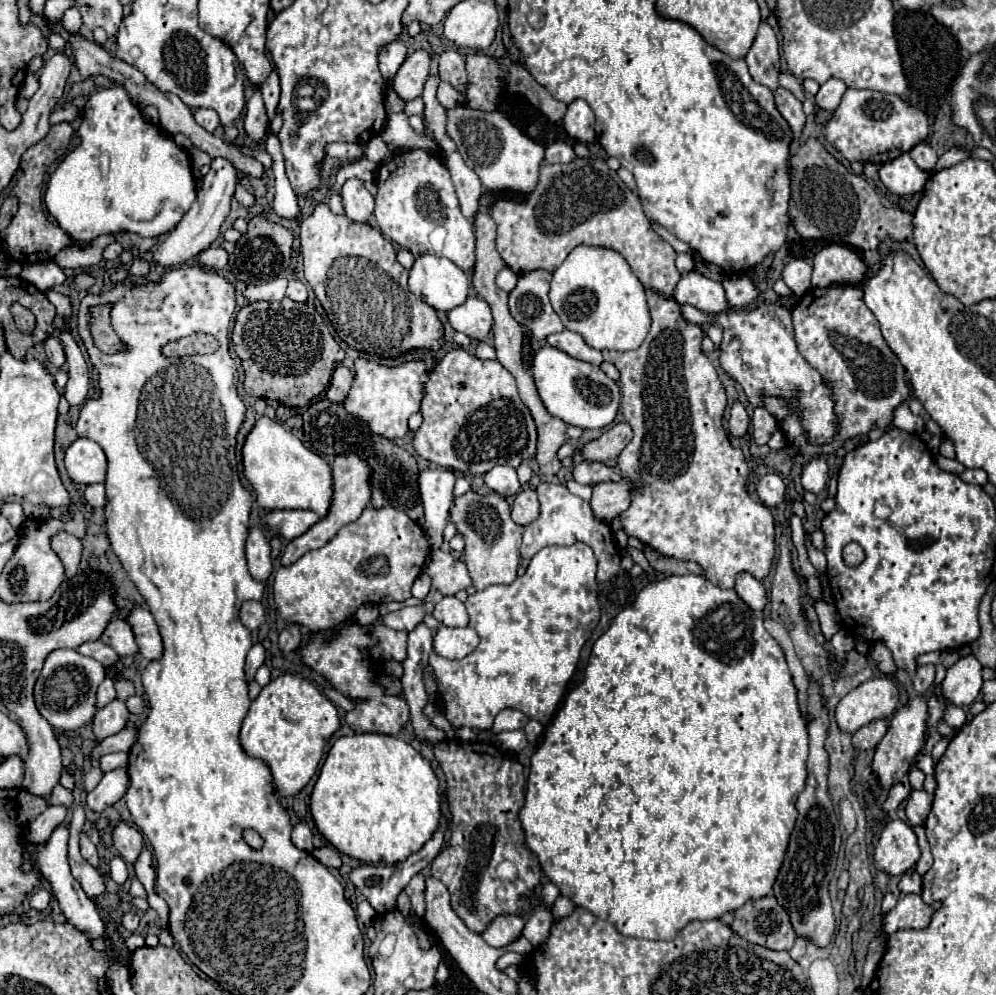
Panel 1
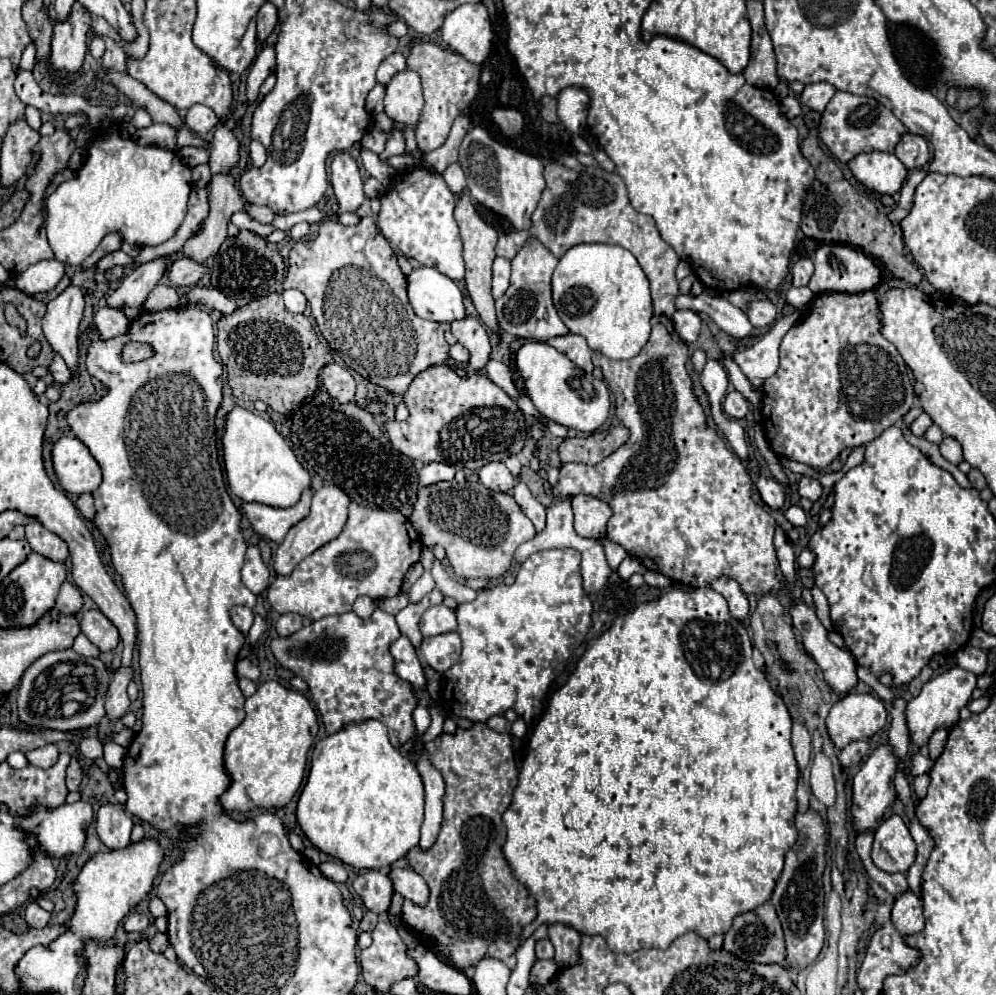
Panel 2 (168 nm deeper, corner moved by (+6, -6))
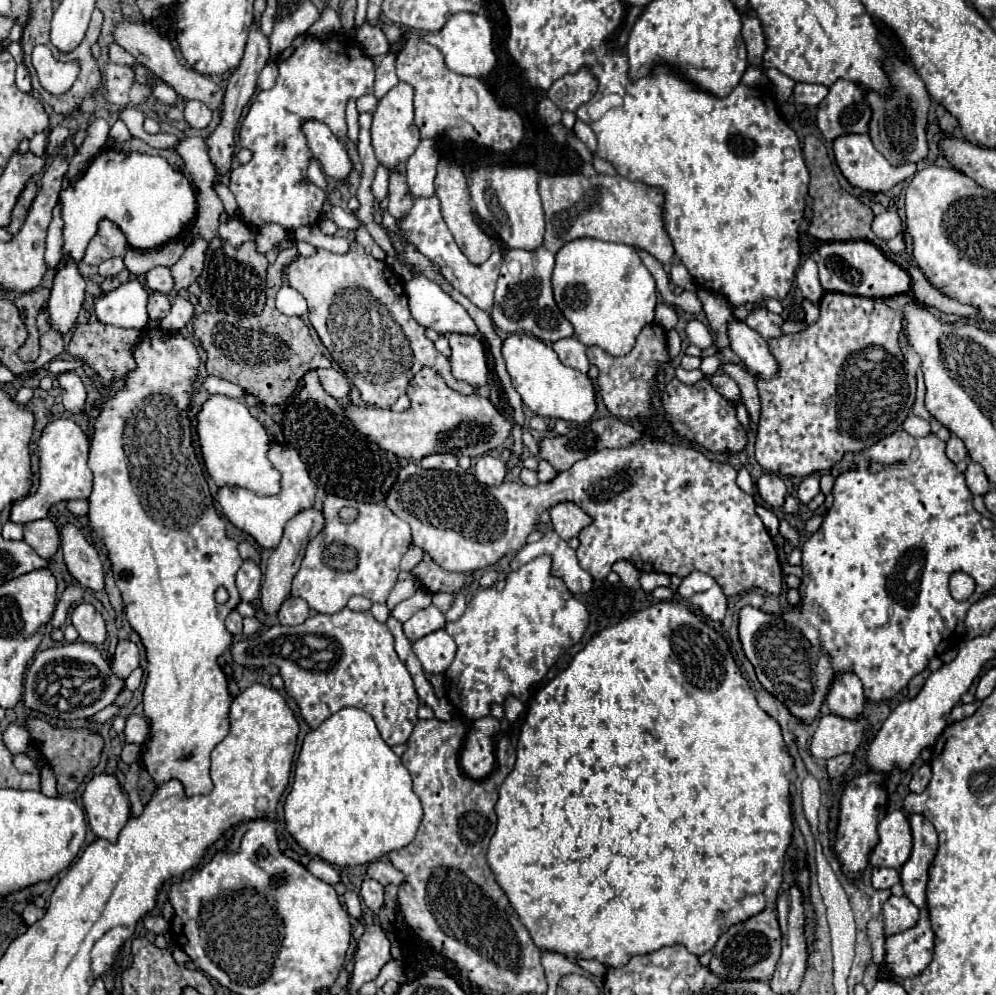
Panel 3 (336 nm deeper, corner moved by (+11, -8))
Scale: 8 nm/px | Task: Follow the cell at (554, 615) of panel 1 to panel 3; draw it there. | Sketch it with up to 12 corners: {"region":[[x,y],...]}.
{"region":[[549,556],[481,588],[447,634],[467,722],[523,704],[587,608]]}

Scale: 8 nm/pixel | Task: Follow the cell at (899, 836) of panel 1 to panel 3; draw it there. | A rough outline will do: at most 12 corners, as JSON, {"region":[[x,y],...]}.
{"region":[[901,810],[879,822],[869,864],[899,870],[911,854]]}

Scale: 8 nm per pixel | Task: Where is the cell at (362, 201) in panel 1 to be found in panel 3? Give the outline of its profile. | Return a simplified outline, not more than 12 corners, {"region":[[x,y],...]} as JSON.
{"region":[[303,122],[323,172],[347,184],[353,172],[345,146],[321,122]]}

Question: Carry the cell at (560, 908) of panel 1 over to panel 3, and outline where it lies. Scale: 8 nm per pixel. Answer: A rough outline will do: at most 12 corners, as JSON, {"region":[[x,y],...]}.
{"region":[[575,958],[575,964],[581,964],[585,972],[603,978],[603,964],[597,960]]}

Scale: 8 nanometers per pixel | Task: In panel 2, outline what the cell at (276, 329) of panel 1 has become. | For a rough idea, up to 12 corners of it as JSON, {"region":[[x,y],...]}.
{"region":[[272,292],[216,322],[238,400],[292,412],[334,362]]}

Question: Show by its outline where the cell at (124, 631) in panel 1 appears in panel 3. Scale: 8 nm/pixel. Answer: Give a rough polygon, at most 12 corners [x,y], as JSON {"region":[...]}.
{"region":[[77,604],[71,624],[83,642],[99,646],[107,638],[101,612]]}

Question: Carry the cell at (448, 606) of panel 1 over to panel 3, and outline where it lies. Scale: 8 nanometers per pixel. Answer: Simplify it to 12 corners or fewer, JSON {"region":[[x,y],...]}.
{"region":[[435,606],[413,614],[403,632],[411,642],[445,628]]}

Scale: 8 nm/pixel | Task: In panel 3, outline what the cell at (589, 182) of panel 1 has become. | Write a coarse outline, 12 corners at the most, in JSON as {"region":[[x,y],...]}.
{"region":[[545,174],[543,246],[599,238],[671,262],[659,190]]}

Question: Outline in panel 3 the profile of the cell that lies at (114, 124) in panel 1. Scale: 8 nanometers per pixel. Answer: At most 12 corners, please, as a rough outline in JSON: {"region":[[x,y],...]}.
{"region":[[103,148],[59,192],[63,256],[101,220],[153,250],[195,218],[161,156]]}

